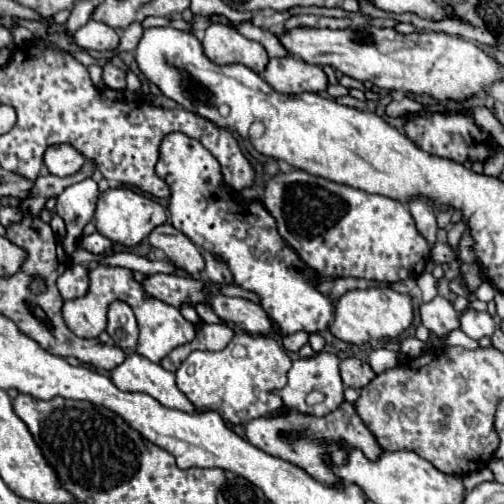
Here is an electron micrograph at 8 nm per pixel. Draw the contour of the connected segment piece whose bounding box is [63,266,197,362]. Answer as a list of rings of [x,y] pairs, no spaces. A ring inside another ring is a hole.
[[[97,266],[95,270],[101,270],[101,276],[89,278],[89,290],[85,296],[67,300],[63,304],[63,318],[71,332],[79,338],[97,338],[105,326],[107,326],[107,308],[111,302],[121,300],[126,302],[133,310],[138,327],[139,337],[135,352],[149,358],[151,362],[161,362],[173,348],[191,342],[195,338],[197,328],[187,322],[181,312],[153,296],[147,296],[143,286],[133,278],[133,270],[129,268],[111,268],[111,266]]]

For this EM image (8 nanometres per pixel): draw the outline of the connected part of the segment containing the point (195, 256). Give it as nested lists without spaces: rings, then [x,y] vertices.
[[[163,224],[155,228],[149,234],[149,244],[153,248],[163,250],[169,262],[175,264],[175,268],[181,268],[191,276],[201,274],[205,268],[205,260],[199,248],[195,248],[195,244],[191,244],[191,240],[187,240],[187,236],[183,236],[171,224]]]

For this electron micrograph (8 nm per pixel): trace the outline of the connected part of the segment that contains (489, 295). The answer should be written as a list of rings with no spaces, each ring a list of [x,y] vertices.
[[[483,282],[477,290],[475,290],[475,296],[477,296],[477,300],[483,300],[483,302],[491,302],[493,300],[493,296],[495,296],[495,288],[489,284],[489,282]]]

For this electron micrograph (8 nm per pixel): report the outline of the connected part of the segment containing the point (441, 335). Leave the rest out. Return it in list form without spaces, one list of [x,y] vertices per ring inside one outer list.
[[[437,296],[427,304],[421,304],[421,322],[429,332],[433,332],[439,340],[445,340],[445,336],[459,328],[459,314],[453,310],[451,302]]]

